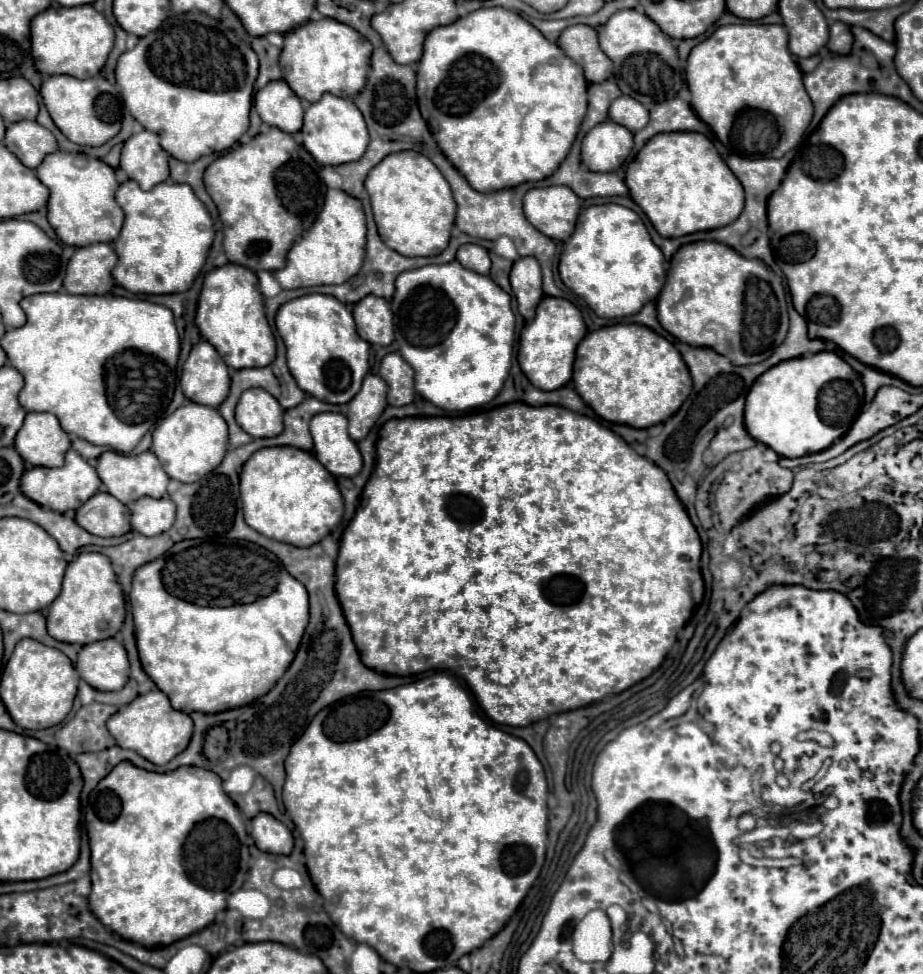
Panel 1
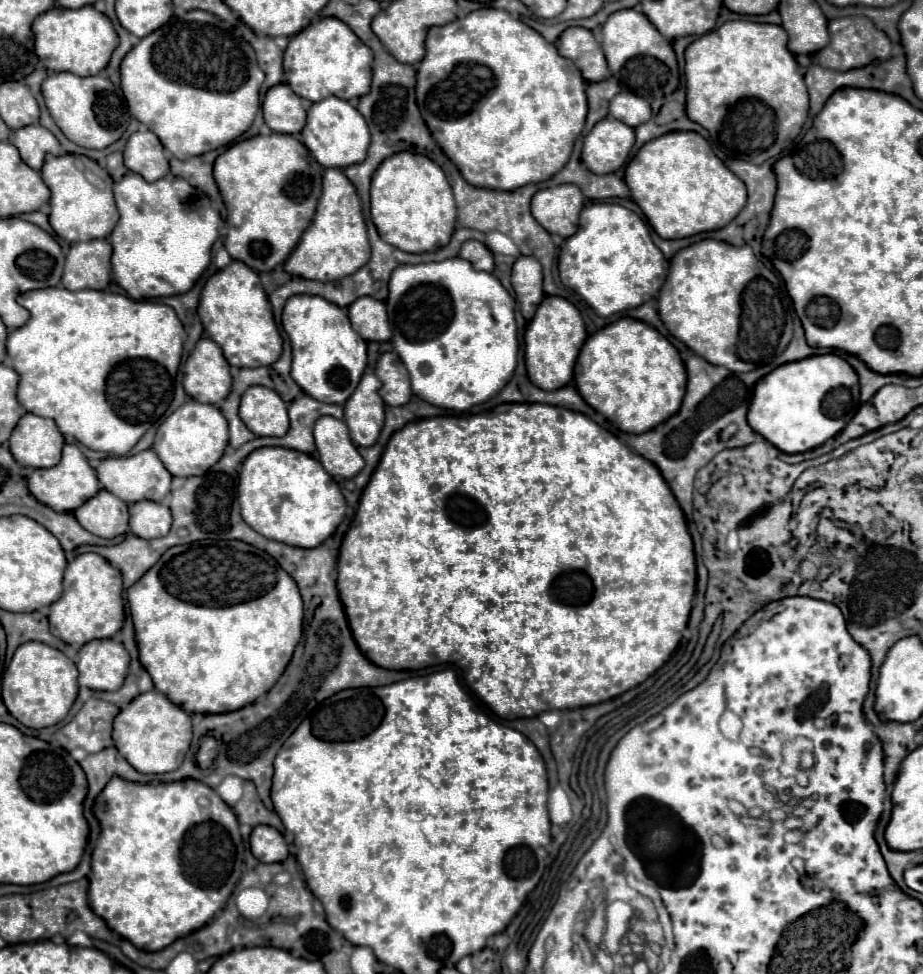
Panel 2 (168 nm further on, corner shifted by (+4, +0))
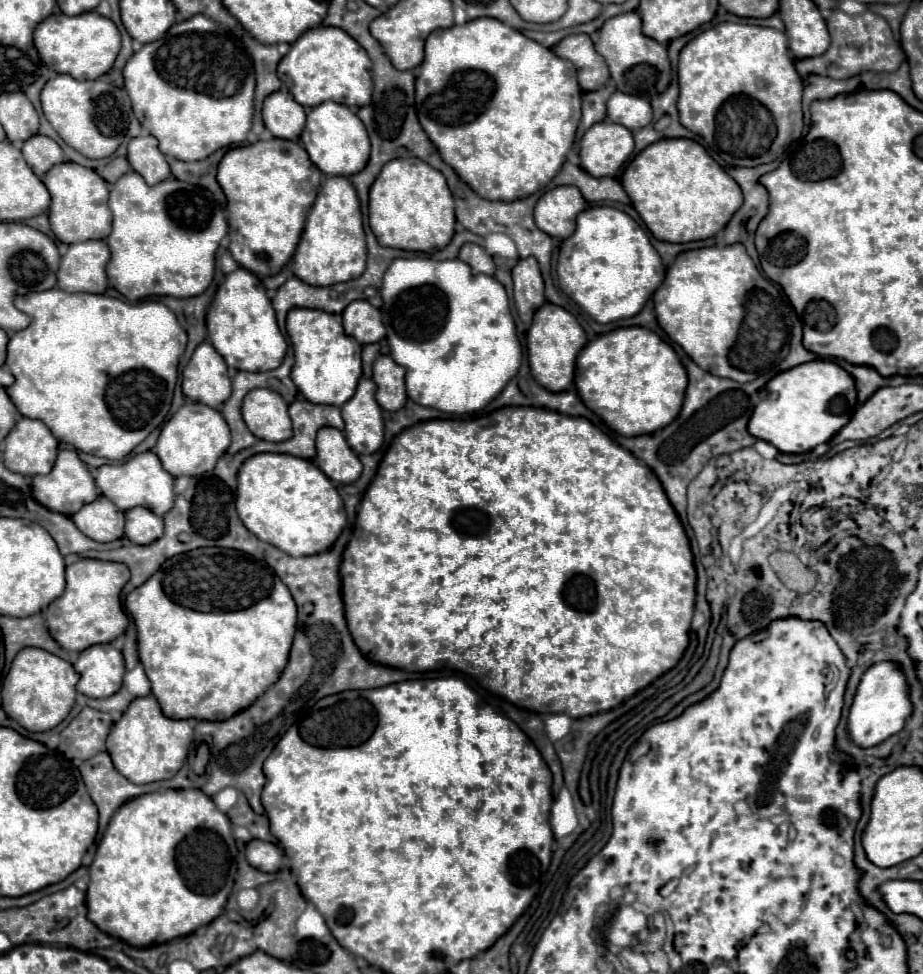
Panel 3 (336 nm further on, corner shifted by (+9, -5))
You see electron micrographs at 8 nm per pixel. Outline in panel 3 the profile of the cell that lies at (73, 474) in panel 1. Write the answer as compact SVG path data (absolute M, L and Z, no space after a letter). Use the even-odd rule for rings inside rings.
M62 449L48 475L32 477L32 495L40 505L44 505L50 511L56 511L62 515L74 515L76 511L80 511L82 505L92 503L98 497L98 489L94 485L92 475L86 469L86 465L80 461L78 453L70 451L70 449Z

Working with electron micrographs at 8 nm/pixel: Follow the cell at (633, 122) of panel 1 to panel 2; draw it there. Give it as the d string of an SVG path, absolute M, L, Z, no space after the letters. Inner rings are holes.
M623 92L611 100L609 114L613 118L625 122L631 128L637 128L639 124L643 124L651 118L651 106L647 100L635 96L631 92Z

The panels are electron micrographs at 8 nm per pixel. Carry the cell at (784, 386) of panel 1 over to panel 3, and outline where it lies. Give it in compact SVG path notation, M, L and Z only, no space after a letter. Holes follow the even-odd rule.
M822 358L778 373L758 391L758 397L760 401L750 417L748 433L772 443L782 453L806 453L826 443L856 411L854 379L840 365Z

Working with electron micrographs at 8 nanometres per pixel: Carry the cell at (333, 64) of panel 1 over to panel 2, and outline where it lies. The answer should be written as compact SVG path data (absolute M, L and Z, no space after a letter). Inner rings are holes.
M319 18L289 40L283 68L287 84L301 98L311 102L319 102L329 96L351 100L367 94L371 88L371 62L371 48L365 46L345 22L337 18Z

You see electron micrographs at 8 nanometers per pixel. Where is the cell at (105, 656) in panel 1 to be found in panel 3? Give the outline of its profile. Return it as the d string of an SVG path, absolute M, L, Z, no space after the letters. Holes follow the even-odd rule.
M94 645L80 653L74 669L80 675L78 693L86 697L110 697L122 685L124 657L112 645Z

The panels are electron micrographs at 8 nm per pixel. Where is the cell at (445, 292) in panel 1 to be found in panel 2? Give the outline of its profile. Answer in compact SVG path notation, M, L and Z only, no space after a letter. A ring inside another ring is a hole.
M455 256L443 262L403 264L391 272L387 298L389 326L393 330L393 348L403 358L411 374L413 392L439 408L469 410L493 398L513 376L519 356L519 338L515 326L515 300L489 272L477 272L471 262Z

